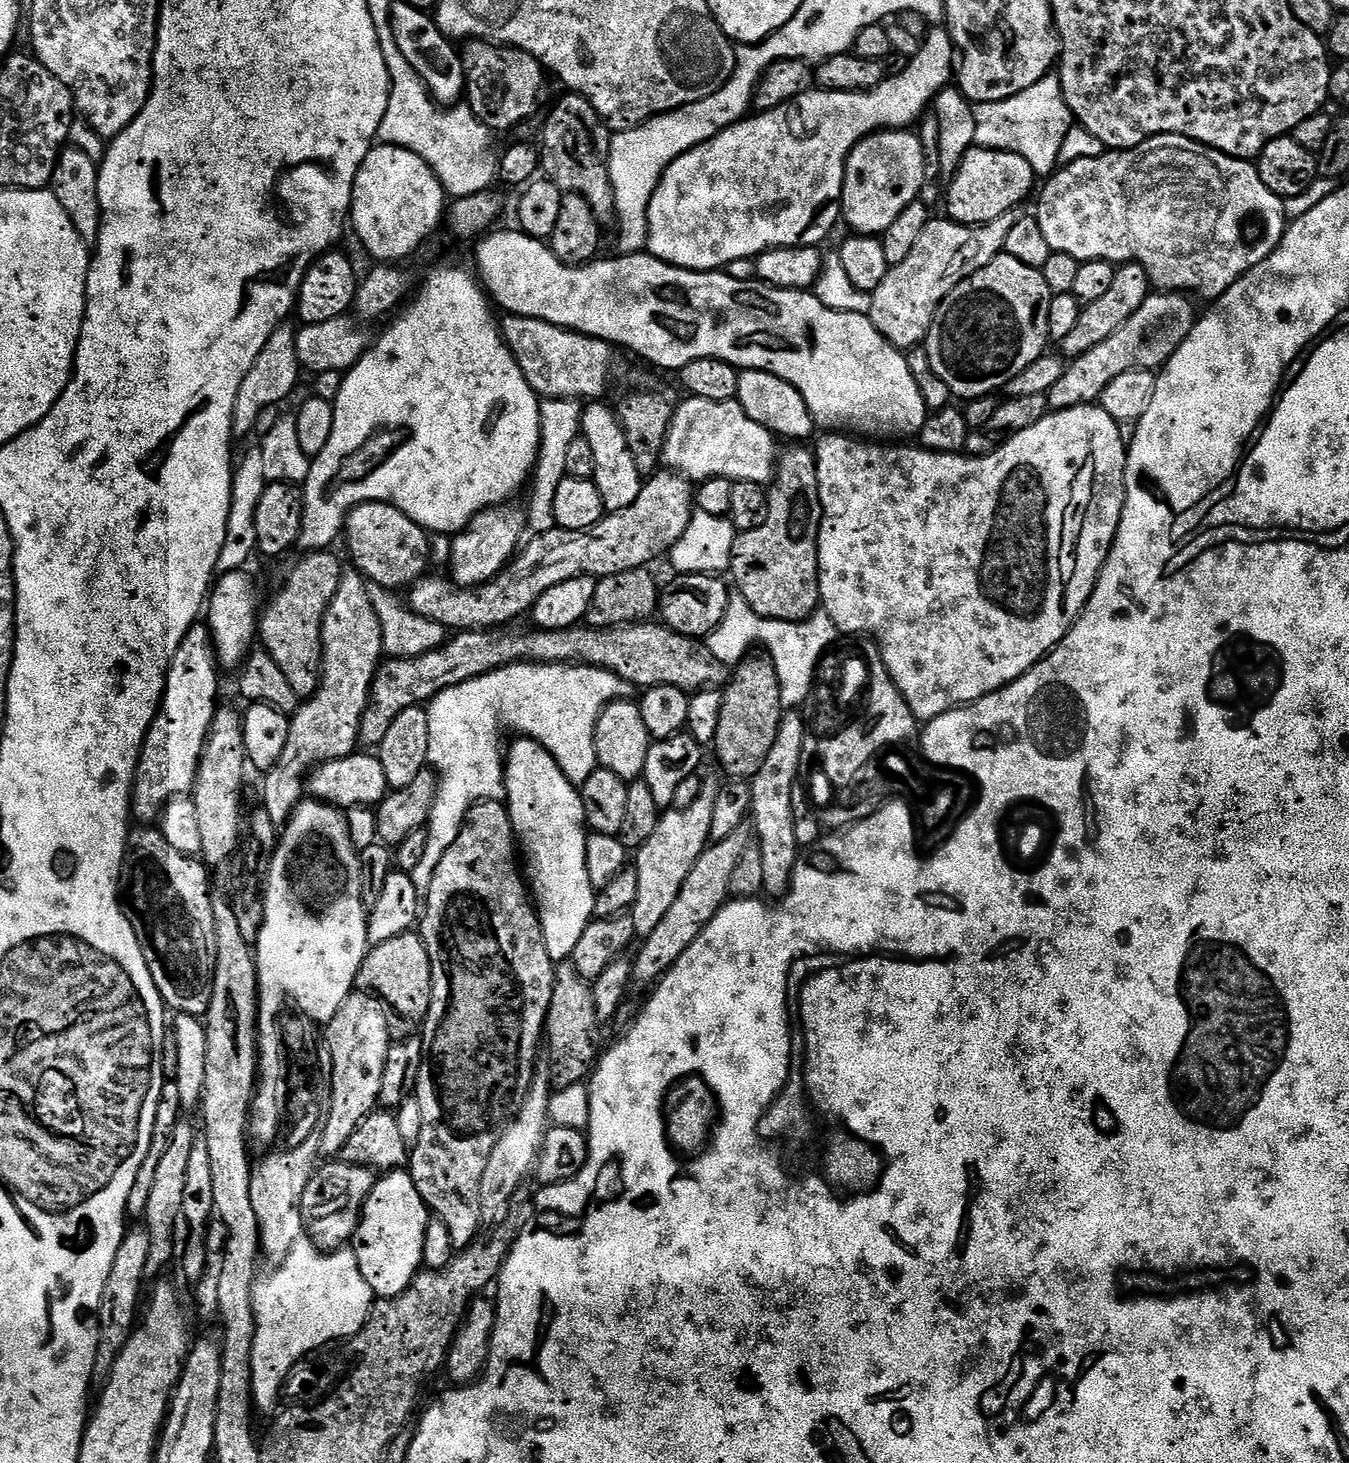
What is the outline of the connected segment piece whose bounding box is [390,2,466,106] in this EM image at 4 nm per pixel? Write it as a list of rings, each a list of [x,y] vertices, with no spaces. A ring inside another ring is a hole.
[[[397,2],[390,14],[390,26],[394,30],[394,42],[398,42],[398,50],[402,50],[406,62],[410,62],[414,70],[418,70],[437,104],[451,106],[457,103],[466,92],[464,57],[457,45],[442,34],[435,19],[428,12],[418,10],[407,2]]]

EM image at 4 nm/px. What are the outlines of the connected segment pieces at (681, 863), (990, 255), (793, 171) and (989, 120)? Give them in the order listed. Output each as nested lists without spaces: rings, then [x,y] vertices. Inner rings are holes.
[[[705,779],[700,785],[698,798],[694,798],[694,803],[686,806],[686,810],[672,808],[665,811],[653,836],[635,853],[634,867],[638,874],[638,898],[634,898],[630,915],[637,937],[643,938],[654,934],[658,922],[662,922],[662,918],[670,914],[670,906],[674,906],[674,898],[678,898],[678,890],[682,890],[682,882],[690,878],[690,870],[694,870],[698,858],[708,847],[710,822],[714,822],[717,787],[717,781]]]
[[[1013,210],[994,218],[989,224],[957,224],[951,218],[929,219],[926,230],[918,238],[914,250],[898,266],[888,269],[881,285],[870,293],[866,315],[892,345],[901,350],[911,350],[923,345],[934,322],[938,306],[970,274],[986,266],[993,258],[1004,252],[1004,243],[1010,235],[1014,222],[1021,213]]]
[[[933,27],[928,36],[922,41],[918,54],[914,54],[905,63],[904,69],[895,74],[889,75],[874,90],[865,92],[825,92],[823,90],[809,90],[796,97],[795,100],[771,108],[768,112],[749,115],[742,118],[737,124],[730,125],[717,132],[713,140],[702,142],[694,146],[681,156],[676,156],[674,162],[668,164],[668,169],[661,175],[658,186],[652,189],[650,206],[648,207],[648,234],[646,237],[646,248],[653,256],[657,256],[662,262],[673,264],[675,268],[685,268],[691,272],[714,272],[727,269],[730,262],[738,262],[738,258],[751,260],[767,252],[770,248],[811,248],[823,245],[823,240],[832,232],[832,227],[842,216],[842,201],[844,199],[844,171],[848,156],[862,142],[865,136],[874,132],[885,130],[904,130],[919,118],[924,112],[924,107],[931,105],[936,95],[949,87],[954,80],[954,65],[957,63],[958,53],[952,43],[952,37],[948,35],[943,27]]]
[[[1059,75],[1044,76],[1034,82],[1030,90],[1022,90],[1022,94],[1014,94],[1002,102],[975,105],[975,110],[976,144],[979,147],[1022,154],[1040,178],[1047,178],[1057,171],[1062,138],[1066,138],[1074,126],[1074,117],[1064,100]]]

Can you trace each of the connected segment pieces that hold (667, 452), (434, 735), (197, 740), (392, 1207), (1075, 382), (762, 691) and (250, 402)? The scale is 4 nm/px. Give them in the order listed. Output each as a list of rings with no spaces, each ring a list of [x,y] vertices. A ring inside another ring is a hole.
[[[688,396],[681,404],[675,405],[662,460],[671,471],[689,482],[703,482],[713,476],[721,476],[733,482],[749,480],[767,486],[772,483],[772,474],[776,470],[776,443],[777,437],[770,430],[766,430],[766,426],[758,426],[758,422],[754,422],[754,418],[750,418],[750,414],[742,410],[739,400],[706,402],[697,396]]]
[[[511,664],[505,668],[495,668],[490,674],[450,686],[442,690],[433,700],[428,701],[426,711],[430,722],[430,746],[428,747],[428,764],[438,777],[436,801],[426,825],[426,854],[422,862],[414,866],[411,878],[414,886],[422,894],[430,890],[434,870],[442,862],[442,854],[454,846],[460,828],[469,808],[482,800],[505,799],[504,794],[504,761],[505,753],[500,752],[500,739],[504,728],[516,732],[521,737],[536,740],[558,762],[571,784],[577,786],[586,782],[597,768],[596,751],[594,750],[594,730],[600,717],[600,711],[616,700],[631,697],[633,685],[627,684],[618,674],[605,668],[591,668],[585,664]]]
[[[197,622],[192,625],[186,638],[182,638],[182,646],[178,646],[178,654],[174,654],[174,658],[170,662],[168,685],[164,687],[164,697],[160,703],[160,709],[156,712],[154,722],[146,734],[144,745],[140,751],[140,760],[136,763],[136,779],[132,782],[130,812],[135,819],[136,816],[140,819],[137,821],[141,825],[155,825],[159,821],[164,807],[170,801],[187,797],[195,789],[198,766],[218,707],[216,695],[220,692],[220,676],[216,670],[218,671],[216,649],[213,648],[209,626],[207,623]]]
[[[411,1171],[386,1172],[377,1179],[350,1241],[352,1252],[358,1258],[358,1270],[362,1278],[366,1278],[366,1286],[370,1286],[373,1297],[396,1299],[422,1271],[422,1246],[426,1242],[429,1219],[429,1210],[422,1194],[418,1194]]]
[[[1161,292],[1150,294],[1142,306],[1106,342],[1094,346],[1087,354],[1082,354],[1065,367],[1062,378],[1054,382],[1048,392],[1049,409],[1077,408],[1080,404],[1096,404],[1102,390],[1131,368],[1163,369],[1165,362],[1186,342],[1190,330],[1198,319],[1198,311],[1183,292]]]
[[[749,654],[735,665],[730,679],[722,691],[722,714],[718,714],[718,734],[714,751],[716,760],[729,773],[729,777],[751,781],[762,770],[774,738],[778,738],[778,726],[786,711],[782,702],[782,690],[778,682],[778,670],[767,654]]]
[[[281,326],[270,334],[270,342],[262,346],[262,354],[258,354],[258,362],[250,366],[250,374],[246,374],[246,382],[238,390],[238,398],[234,398],[234,414],[232,415],[233,437],[248,436],[252,432],[252,427],[260,420],[260,415],[267,408],[272,408],[275,404],[287,401],[296,389],[296,385],[301,383],[302,369],[298,362],[298,346],[296,345],[297,329],[295,327]]]

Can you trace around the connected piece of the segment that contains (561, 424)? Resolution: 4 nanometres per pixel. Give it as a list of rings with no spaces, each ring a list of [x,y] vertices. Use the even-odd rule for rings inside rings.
[[[546,398],[540,403],[540,453],[537,456],[536,466],[533,469],[530,484],[532,496],[528,508],[526,507],[525,528],[520,532],[521,547],[529,545],[534,538],[540,537],[556,527],[554,499],[558,492],[558,487],[560,487],[561,482],[566,477],[567,449],[574,442],[574,438],[581,435],[580,424],[583,409],[583,405],[574,398],[566,400]]]

